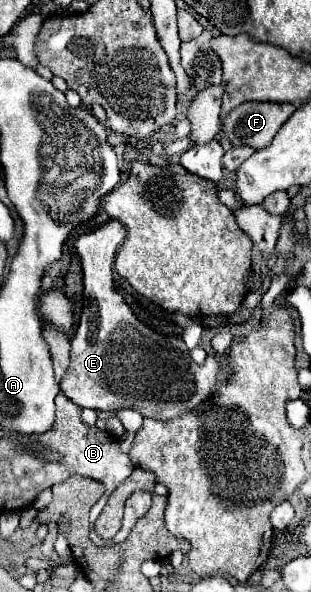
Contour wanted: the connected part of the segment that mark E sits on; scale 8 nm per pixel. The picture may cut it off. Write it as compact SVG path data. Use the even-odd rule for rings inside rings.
M109 220L97 230L81 234L73 240L73 248L83 268L83 308L79 316L79 328L71 340L71 364L61 380L61 392L81 408L105 412L115 412L119 408L135 408L143 416L155 420L173 420L197 408L213 392L215 384L229 380L229 366L215 358L215 354L207 354L205 364L195 364L181 338L163 336L135 318L131 308L125 304L123 296L117 294L113 286L113 262L117 248L123 240L125 228L117 220Z

